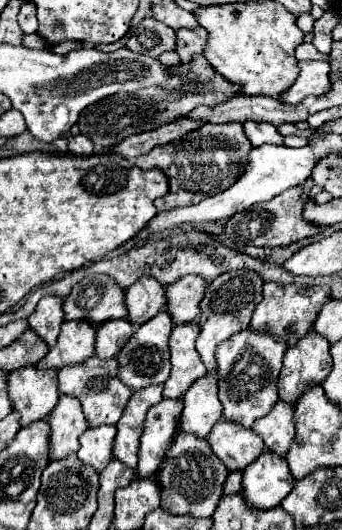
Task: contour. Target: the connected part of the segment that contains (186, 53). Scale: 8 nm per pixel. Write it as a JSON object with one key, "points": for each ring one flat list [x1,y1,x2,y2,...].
{"points":[[203,27,197,29,179,29,177,31,177,53,181,57,181,63,187,63,193,59,193,55,201,55,207,43,207,31]]}

